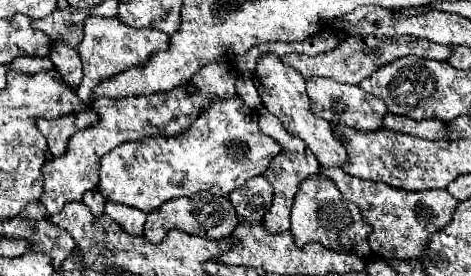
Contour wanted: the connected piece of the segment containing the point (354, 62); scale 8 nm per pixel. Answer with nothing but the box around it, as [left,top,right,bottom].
[282,36,452,84]

